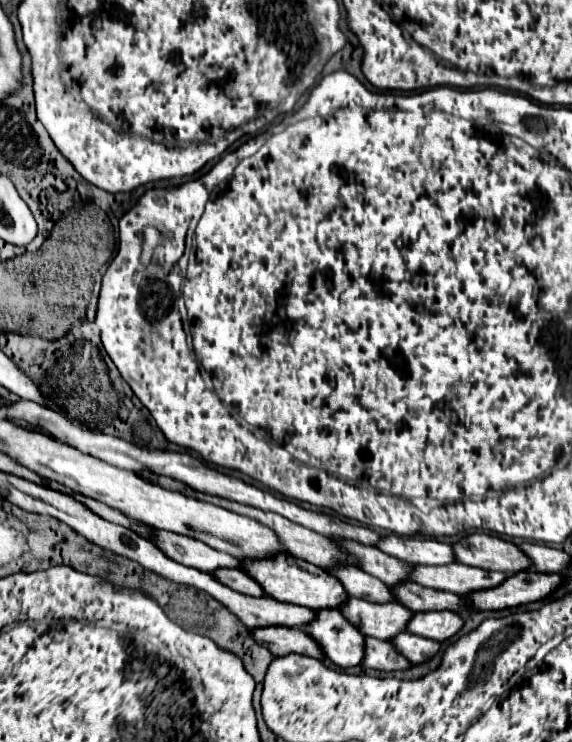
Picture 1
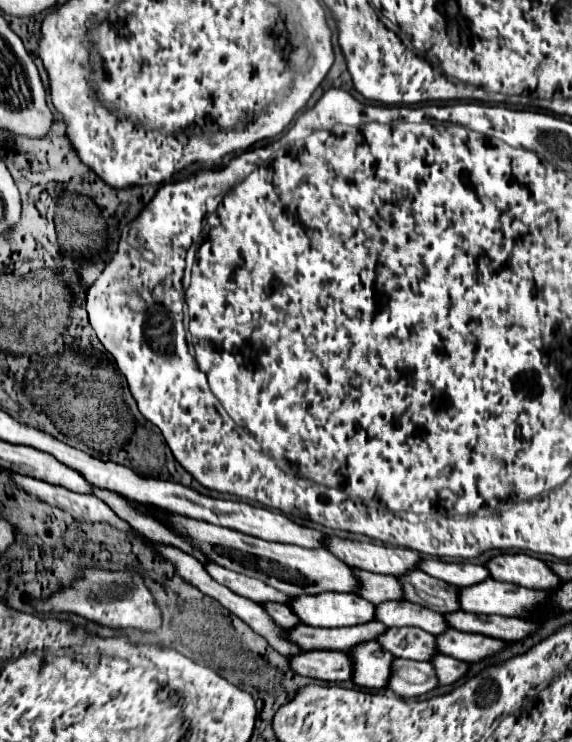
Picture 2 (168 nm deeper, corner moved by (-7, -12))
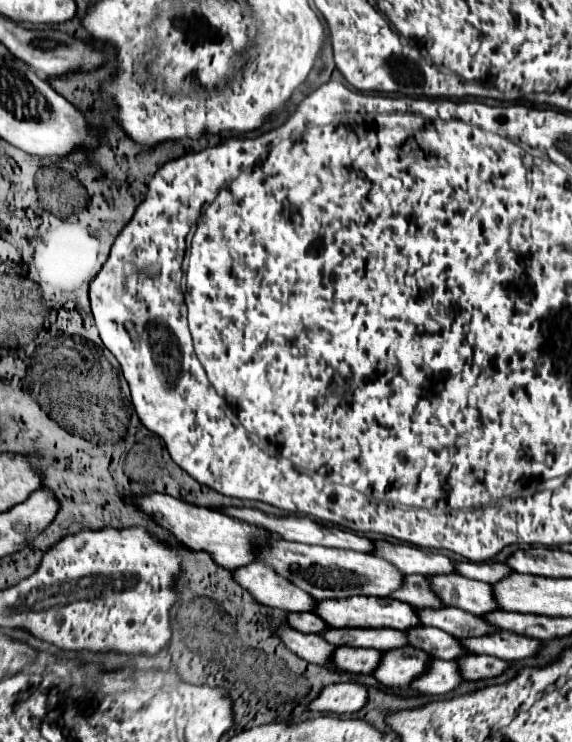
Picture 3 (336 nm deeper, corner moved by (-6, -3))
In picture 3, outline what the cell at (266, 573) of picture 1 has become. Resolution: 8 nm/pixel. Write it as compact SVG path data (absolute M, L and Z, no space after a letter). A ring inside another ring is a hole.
M354 595L350 599L324 599L314 605L314 613L330 627L392 627L406 631L410 627L420 625L418 617L414 615L414 607L390 597L378 599L378 597Z

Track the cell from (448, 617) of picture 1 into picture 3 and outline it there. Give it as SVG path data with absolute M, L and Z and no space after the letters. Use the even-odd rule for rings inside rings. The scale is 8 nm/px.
M506 631L482 635L482 637L464 637L464 639L460 639L460 643L468 653L492 655L492 657L498 657L504 661L526 659L526 657L534 655L540 647L540 641L536 641L536 639L516 635L516 633L506 633Z

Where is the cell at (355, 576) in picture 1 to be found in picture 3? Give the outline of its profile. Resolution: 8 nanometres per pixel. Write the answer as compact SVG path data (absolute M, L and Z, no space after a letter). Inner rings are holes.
M440 607L440 609L416 609L416 615L422 625L438 627L454 637L480 637L494 633L496 629L490 627L482 617L470 615L458 607Z

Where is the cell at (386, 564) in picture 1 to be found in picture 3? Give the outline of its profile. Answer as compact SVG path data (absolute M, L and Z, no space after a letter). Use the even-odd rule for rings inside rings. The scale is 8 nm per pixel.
M428 575L430 587L438 595L438 599L448 607L464 609L472 615L484 615L498 605L492 599L492 587L482 581L466 579L462 575Z

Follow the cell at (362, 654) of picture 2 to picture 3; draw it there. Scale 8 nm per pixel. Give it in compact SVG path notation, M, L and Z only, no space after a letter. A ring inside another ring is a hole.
M400 647L392 651L382 651L382 659L372 673L372 677L378 683L384 683L386 687L400 689L410 683L410 679L416 679L422 675L428 667L430 655L426 655L422 649L416 647Z

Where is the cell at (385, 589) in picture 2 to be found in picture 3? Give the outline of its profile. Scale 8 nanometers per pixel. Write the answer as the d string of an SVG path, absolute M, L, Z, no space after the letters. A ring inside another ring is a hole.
M406 575L402 579L400 589L396 589L390 597L410 603L412 607L442 607L442 603L438 601L438 597L432 593L428 581L424 575Z

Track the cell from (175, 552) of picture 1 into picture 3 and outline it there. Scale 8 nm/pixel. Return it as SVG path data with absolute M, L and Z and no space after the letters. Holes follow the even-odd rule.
M250 563L232 571L234 581L262 605L282 611L312 611L314 599L306 591L298 591L292 583L286 583L280 575L274 575L270 567L262 563Z

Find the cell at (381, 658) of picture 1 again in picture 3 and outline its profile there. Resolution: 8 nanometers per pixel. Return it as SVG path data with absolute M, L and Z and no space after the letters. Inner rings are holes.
M430 659L430 669L426 675L420 675L410 683L410 689L428 693L428 695L444 695L452 691L462 677L458 675L454 661L442 661L442 659Z

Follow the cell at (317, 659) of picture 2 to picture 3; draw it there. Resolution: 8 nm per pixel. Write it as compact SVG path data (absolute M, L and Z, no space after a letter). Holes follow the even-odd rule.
M336 647L332 653L332 665L342 673L368 675L376 669L380 661L380 651L356 649L356 647Z

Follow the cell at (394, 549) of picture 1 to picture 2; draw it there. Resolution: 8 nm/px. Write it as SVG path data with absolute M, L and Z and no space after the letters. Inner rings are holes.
M427 558L419 564L419 568L429 576L435 576L447 584L455 584L459 588L473 586L489 578L485 566L477 566L471 562L445 562L439 558Z

